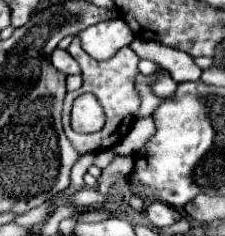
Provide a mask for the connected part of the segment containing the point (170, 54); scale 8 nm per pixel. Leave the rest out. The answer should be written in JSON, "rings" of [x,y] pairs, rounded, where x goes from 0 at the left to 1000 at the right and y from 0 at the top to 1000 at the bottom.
{"rings":[[[622,178],[613,237],[702,263],[711,288],[747,297],[782,347],[880,339],[898,314],[898,288],[871,280],[871,263],[844,229],[729,195],[729,186],[702,186],[702,178]]]}

